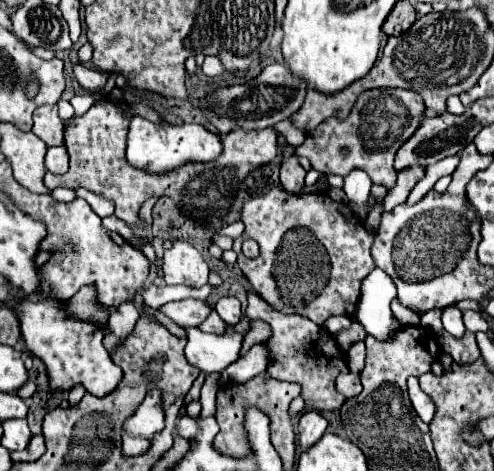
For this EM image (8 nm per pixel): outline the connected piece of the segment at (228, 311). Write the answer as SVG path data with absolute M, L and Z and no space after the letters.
M224 296L224 298L220 298L214 308L216 308L216 312L220 314L220 318L226 324L236 324L242 318L242 304L240 304L240 300L236 296Z

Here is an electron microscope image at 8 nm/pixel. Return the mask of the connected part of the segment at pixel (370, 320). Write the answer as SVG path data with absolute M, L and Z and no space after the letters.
M376 267L362 280L362 294L360 294L356 318L366 328L366 332L376 336L378 340L386 340L390 332L400 328L394 324L390 308L395 297L397 297L397 288L390 276L382 269Z

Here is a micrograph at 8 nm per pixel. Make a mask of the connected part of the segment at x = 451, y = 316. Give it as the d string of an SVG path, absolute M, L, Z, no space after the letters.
M446 308L444 314L442 314L442 324L444 324L444 330L448 334L452 334L454 338L466 332L466 326L464 326L464 320L462 320L462 312L458 308Z

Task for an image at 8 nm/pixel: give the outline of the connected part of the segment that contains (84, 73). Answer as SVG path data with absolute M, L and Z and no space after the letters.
M76 64L73 72L80 85L92 93L101 92L109 77L109 74L106 72L90 70L81 64Z

